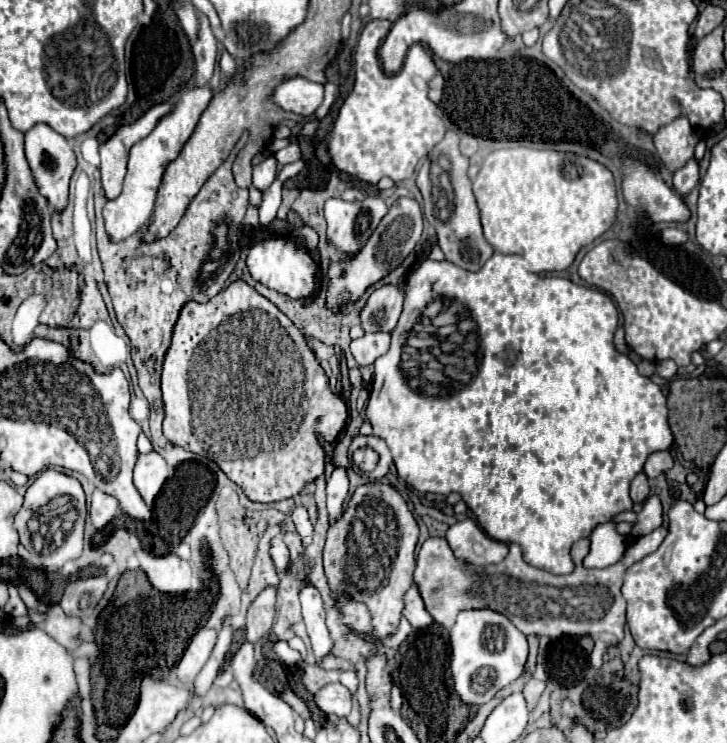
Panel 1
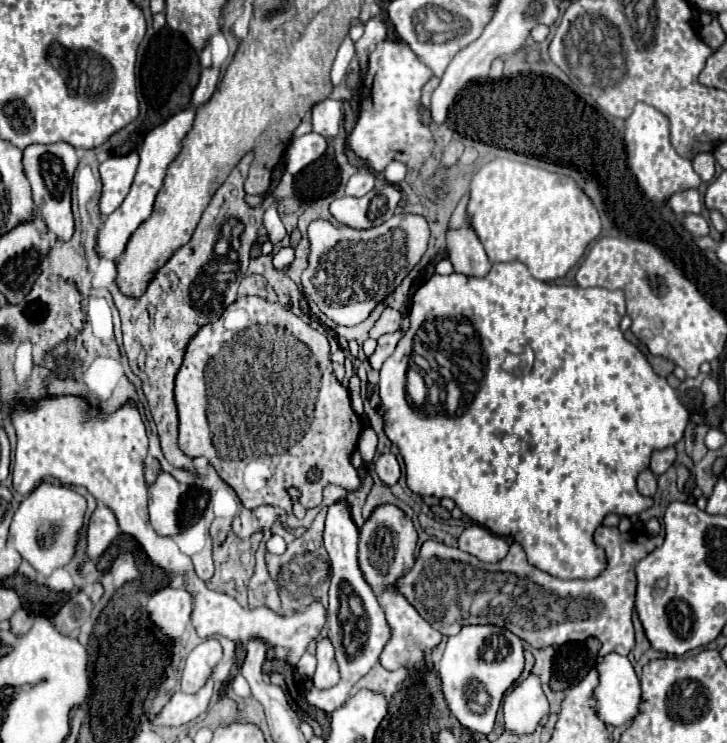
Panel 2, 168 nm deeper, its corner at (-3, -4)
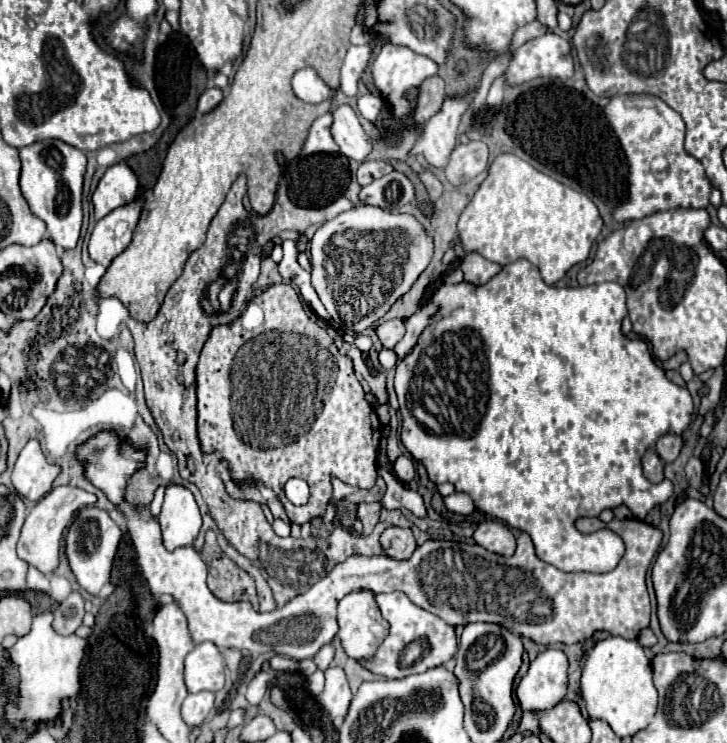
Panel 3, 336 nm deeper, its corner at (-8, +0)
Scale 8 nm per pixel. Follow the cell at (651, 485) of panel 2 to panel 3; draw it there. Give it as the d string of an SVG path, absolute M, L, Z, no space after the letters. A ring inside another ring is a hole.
M649 449L643 455L643 475L651 481L651 483L659 483L663 479L663 467L665 463L661 461L661 457L655 453L655 449Z

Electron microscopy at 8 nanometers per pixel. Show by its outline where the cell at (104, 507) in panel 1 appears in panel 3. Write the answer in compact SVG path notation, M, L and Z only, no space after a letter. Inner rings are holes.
M91 505L91 507L83 507L77 517L73 519L67 535L65 535L65 555L69 561L69 567L79 583L79 587L83 591L87 591L89 595L97 597L99 591L103 589L105 583L109 583L111 577L111 567L113 567L113 559L117 553L121 541L121 529L115 525L115 521L109 517L107 511Z

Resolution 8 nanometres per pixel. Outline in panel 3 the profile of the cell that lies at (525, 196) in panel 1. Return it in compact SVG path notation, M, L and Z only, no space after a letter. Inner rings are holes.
M499 155L489 169L489 177L463 209L457 233L465 253L479 253L499 265L527 259L539 269L543 281L553 285L573 265L589 257L601 227L599 211L587 195L557 183L517 155Z

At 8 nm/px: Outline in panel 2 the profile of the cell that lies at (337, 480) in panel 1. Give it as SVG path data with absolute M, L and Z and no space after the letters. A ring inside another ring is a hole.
M340 499L328 507L328 517L326 517L326 529L324 529L324 547L330 557L330 567L332 567L332 581L330 581L330 591L328 591L328 635L334 643L336 649L336 661L340 667L340 681L338 685L330 689L317 689L312 682L304 685L304 695L310 705L332 713L346 705L350 699L350 689L352 685L364 677L372 665L378 663L378 657L386 643L392 637L392 629L386 621L384 609L380 607L374 591L364 583L364 577L360 575L360 567L356 563L356 523L352 521L350 515L350 505Z

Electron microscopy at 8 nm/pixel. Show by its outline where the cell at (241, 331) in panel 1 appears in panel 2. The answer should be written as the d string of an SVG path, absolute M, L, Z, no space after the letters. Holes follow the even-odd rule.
M238 297L232 305L228 305L220 319L214 323L208 323L204 327L198 329L198 333L190 339L186 353L184 353L184 361L176 373L176 385L174 385L174 399L176 399L176 407L178 407L178 447L182 449L182 453L186 453L188 457L206 457L210 461L210 465L216 469L216 473L238 493L240 501L244 507L260 507L260 505L276 505L282 507L286 511L292 509L292 497L288 495L288 489L294 487L300 491L300 503L304 503L306 509L320 505L322 501L322 489L330 483L340 485L344 489L356 489L360 479L356 469L350 465L350 453L356 449L360 431L362 431L362 423L360 417L354 413L352 405L350 405L350 393L346 387L342 387L334 373L332 373L332 361L330 361L330 343L328 339L318 333L316 329L312 329L310 325L306 325L302 319L298 319L292 311L288 311L286 307L282 307L280 303L272 303L266 301L262 297ZM252 461L262 461L268 471L270 471L270 479L264 483L264 487L260 489L250 489L244 481L246 477L246 469Z

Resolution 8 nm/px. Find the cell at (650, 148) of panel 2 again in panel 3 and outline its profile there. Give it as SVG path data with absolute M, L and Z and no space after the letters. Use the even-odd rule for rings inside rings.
M617 95L609 99L605 117L629 165L627 197L619 207L613 209L613 219L617 223L643 219L667 209L701 209L709 205L711 183L705 175L705 169L683 149L685 123L681 115L673 111L663 99L655 95Z

